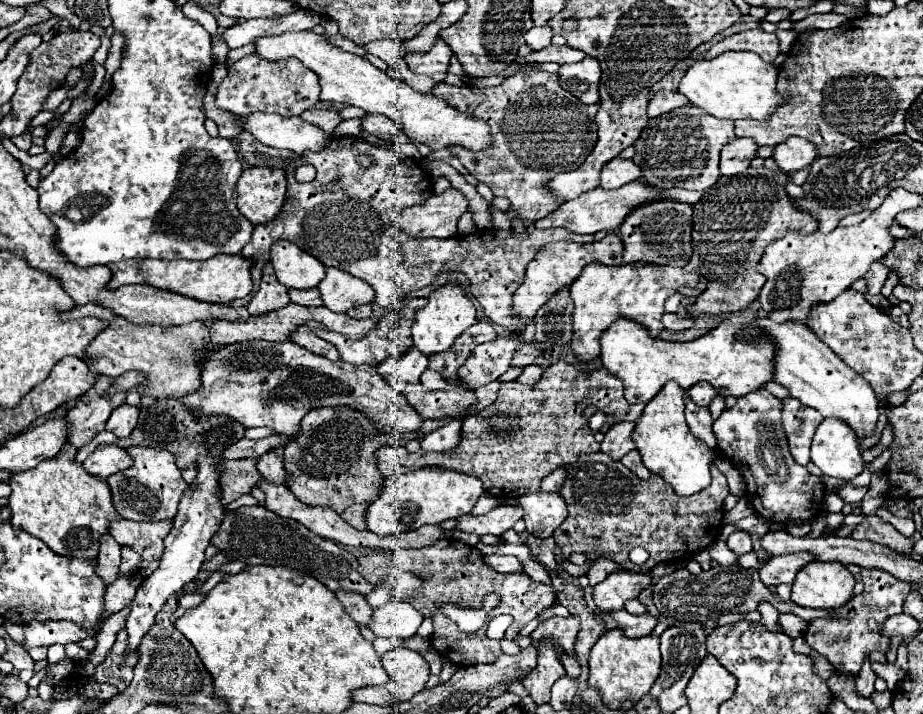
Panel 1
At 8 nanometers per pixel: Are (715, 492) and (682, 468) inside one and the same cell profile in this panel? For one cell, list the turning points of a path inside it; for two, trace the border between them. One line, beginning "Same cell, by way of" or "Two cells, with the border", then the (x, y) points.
Two cells, with the border (688, 497), (692, 495), (697, 495), (697, 492), (701, 492), (701, 490), (707, 488), (709, 484), (711, 484), (712, 466)

